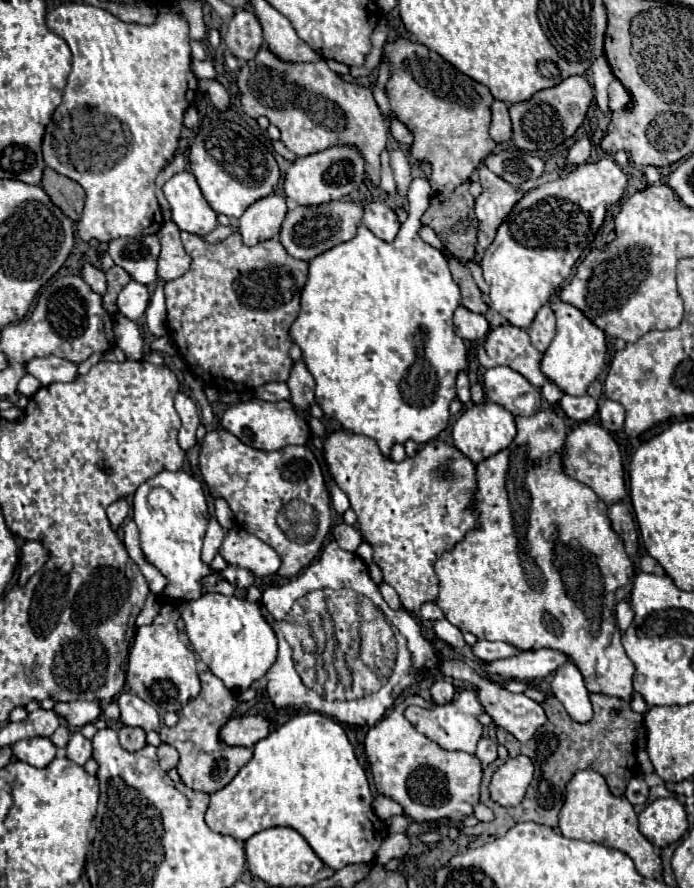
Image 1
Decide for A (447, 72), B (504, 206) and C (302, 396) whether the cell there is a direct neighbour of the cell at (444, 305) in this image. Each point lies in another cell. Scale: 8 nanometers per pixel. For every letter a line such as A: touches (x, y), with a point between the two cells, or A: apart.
A: touches (429, 184)
B: apart
C: touches (312, 377)

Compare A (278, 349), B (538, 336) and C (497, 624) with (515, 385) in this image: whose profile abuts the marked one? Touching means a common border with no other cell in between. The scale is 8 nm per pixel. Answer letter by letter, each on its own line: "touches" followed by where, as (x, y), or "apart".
A: apart
B: apart
C: touches (530, 415)

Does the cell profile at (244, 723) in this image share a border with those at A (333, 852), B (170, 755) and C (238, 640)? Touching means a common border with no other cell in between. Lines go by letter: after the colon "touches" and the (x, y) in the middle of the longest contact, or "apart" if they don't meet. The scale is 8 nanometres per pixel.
A: touches (262, 738)
B: apart
C: apart

